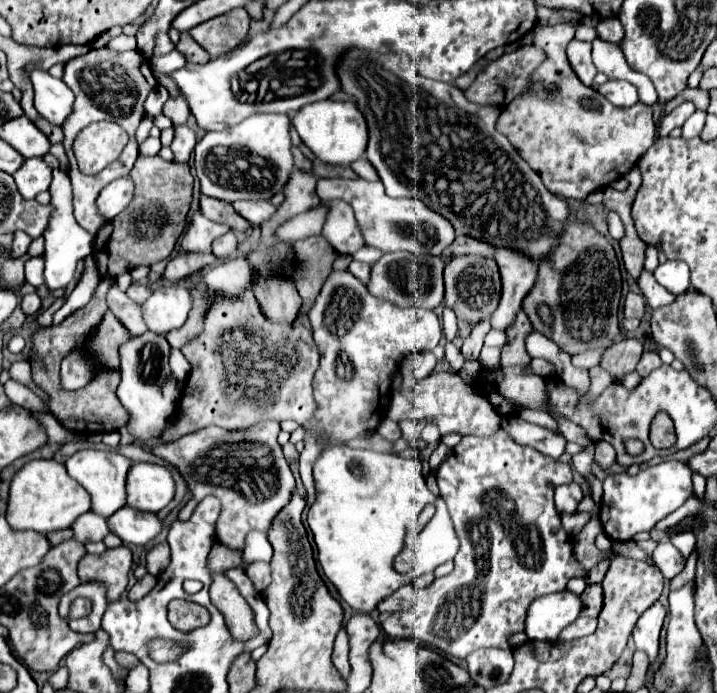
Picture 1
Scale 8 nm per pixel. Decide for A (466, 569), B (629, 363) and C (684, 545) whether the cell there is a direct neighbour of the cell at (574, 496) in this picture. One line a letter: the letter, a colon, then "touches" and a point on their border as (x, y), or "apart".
A: touches (553, 497)
B: apart
C: apart

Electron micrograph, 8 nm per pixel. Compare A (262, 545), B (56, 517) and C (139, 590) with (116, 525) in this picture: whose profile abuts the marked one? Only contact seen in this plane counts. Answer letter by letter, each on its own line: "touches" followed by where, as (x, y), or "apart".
A: apart
B: apart
C: apart

